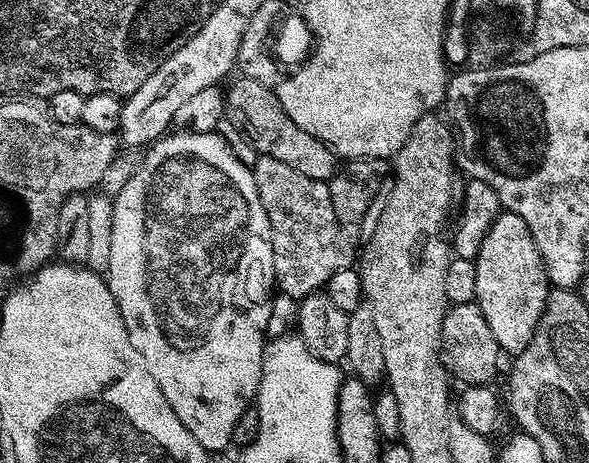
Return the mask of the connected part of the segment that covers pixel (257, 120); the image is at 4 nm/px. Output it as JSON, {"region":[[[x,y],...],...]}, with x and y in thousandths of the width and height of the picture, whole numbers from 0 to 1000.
{"region":[[[407,164],[397,166],[387,186],[380,197],[387,261],[396,261],[411,281],[409,289],[436,324],[438,335],[460,337],[501,363],[501,371],[514,371],[514,380],[528,380],[543,393],[564,384],[576,356],[574,335],[555,309],[514,285],[514,276],[508,276],[508,268],[501,268],[501,259],[480,242],[480,225],[474,225],[469,201],[458,188]]]}

